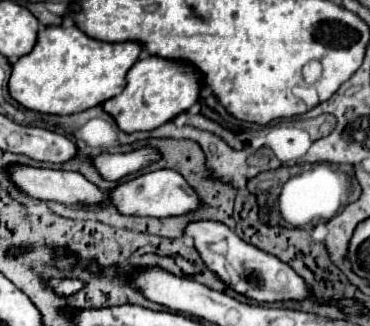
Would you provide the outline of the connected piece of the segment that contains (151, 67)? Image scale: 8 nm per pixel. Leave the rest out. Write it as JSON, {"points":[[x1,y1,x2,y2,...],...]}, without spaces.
{"points":[[148,56,138,60,130,72,128,72,128,82,122,94,106,100,102,106,108,114,114,116,116,124,124,132,142,132,142,130,154,130,178,114,186,112,192,104,198,102,202,90,206,88,204,84,204,74,194,68,190,62,182,60,168,60,160,56]]}

